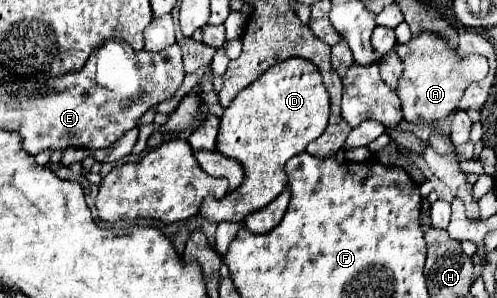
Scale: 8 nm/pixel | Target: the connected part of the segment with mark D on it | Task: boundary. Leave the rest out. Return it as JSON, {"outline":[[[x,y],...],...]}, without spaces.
{"outline":[[[293,58],[271,66],[261,74],[261,78],[241,90],[221,116],[217,150],[243,164],[245,182],[237,192],[231,192],[221,200],[205,200],[199,214],[209,222],[239,222],[245,220],[247,214],[267,206],[287,186],[283,170],[285,162],[305,152],[307,144],[323,134],[327,120],[329,94],[315,64]]]}

